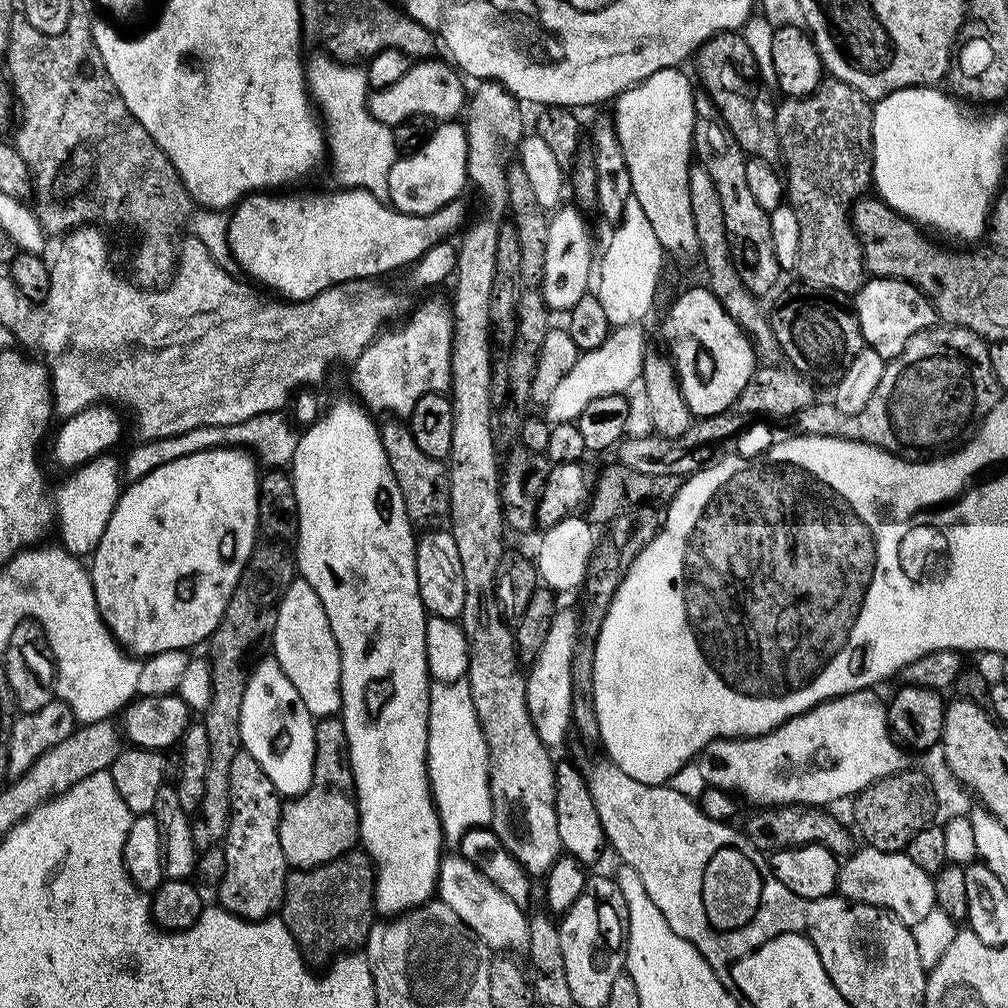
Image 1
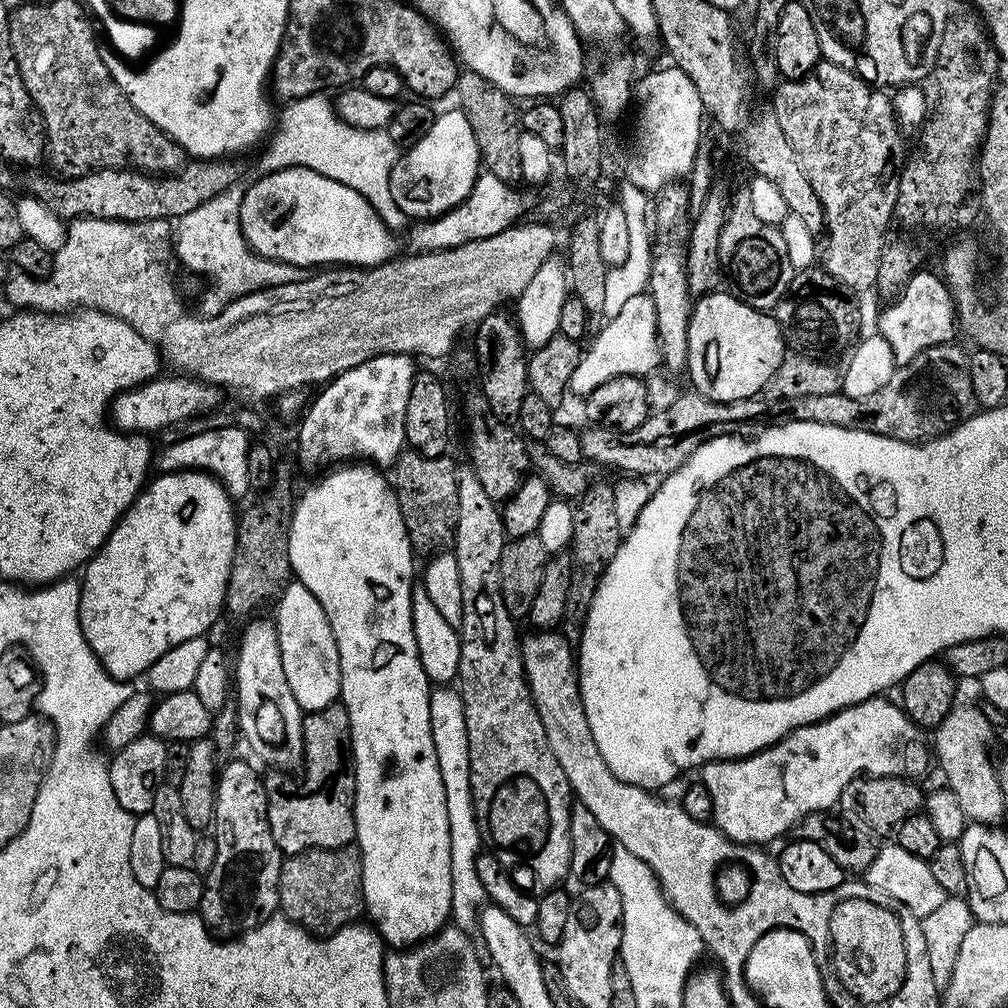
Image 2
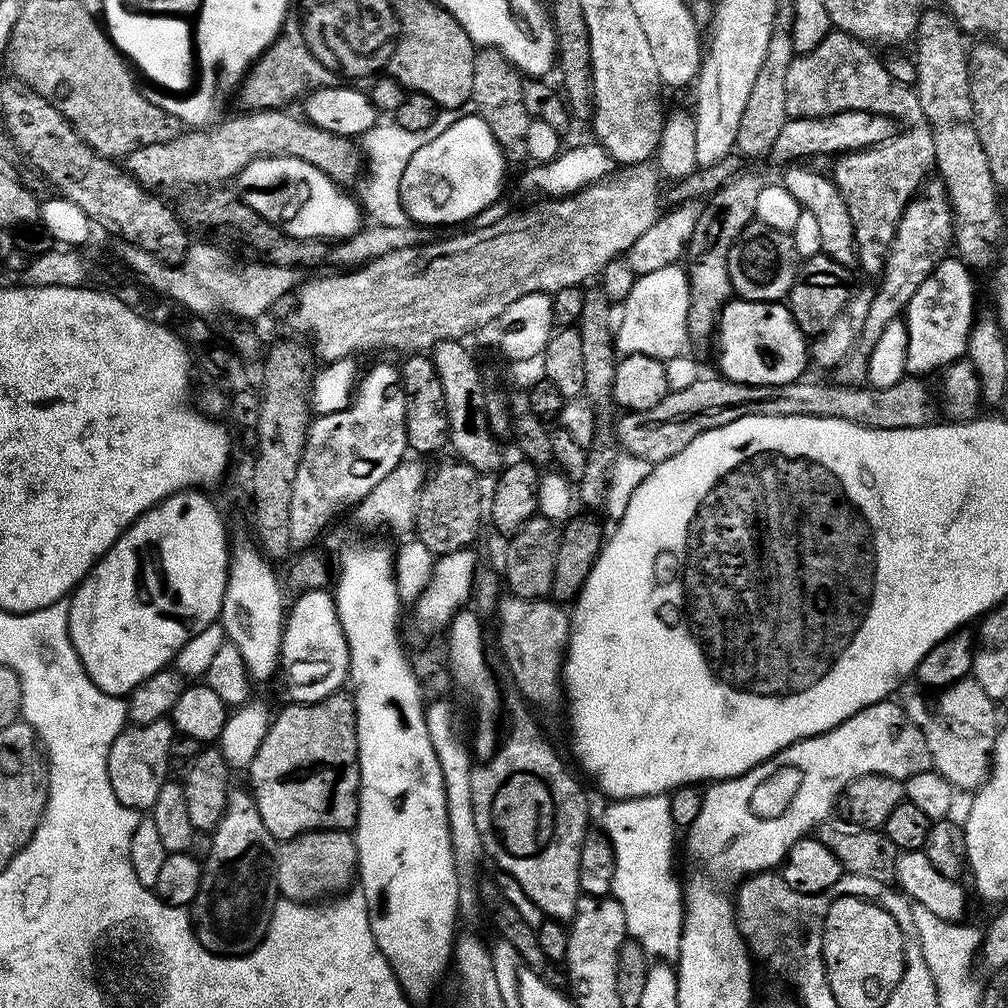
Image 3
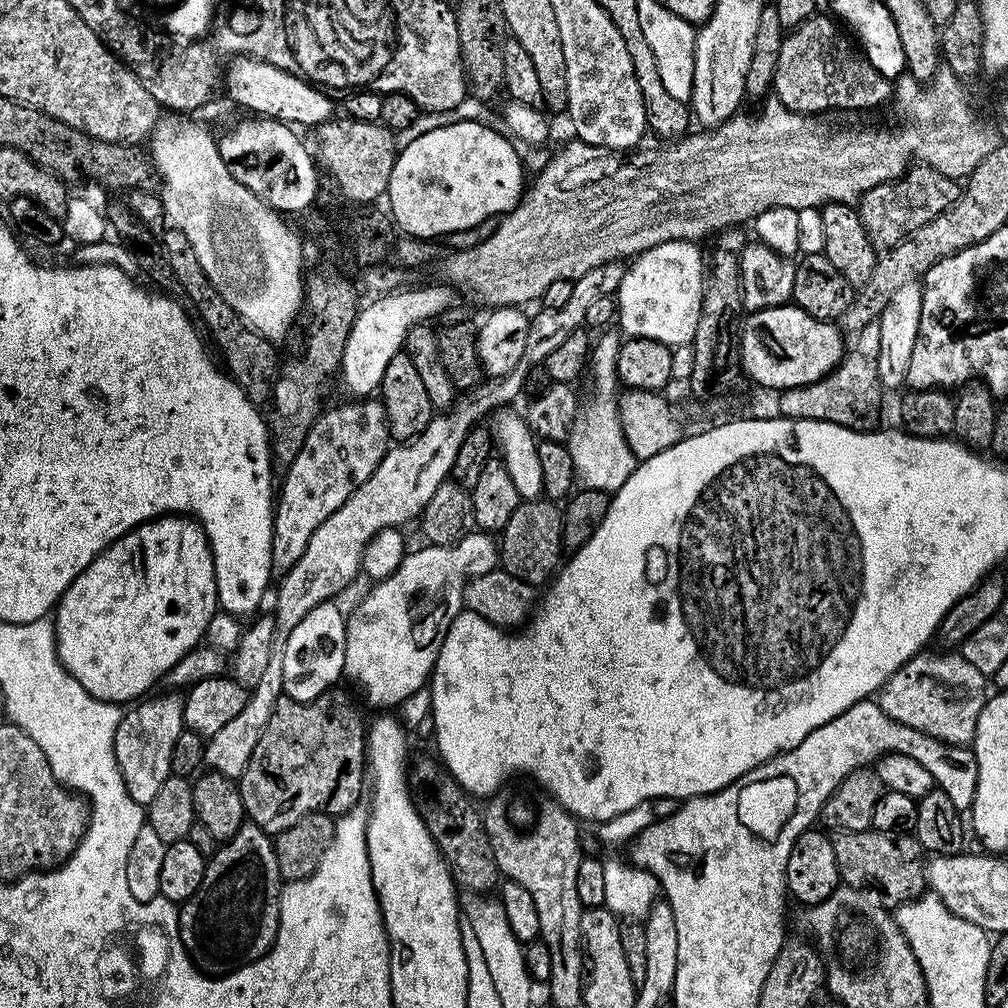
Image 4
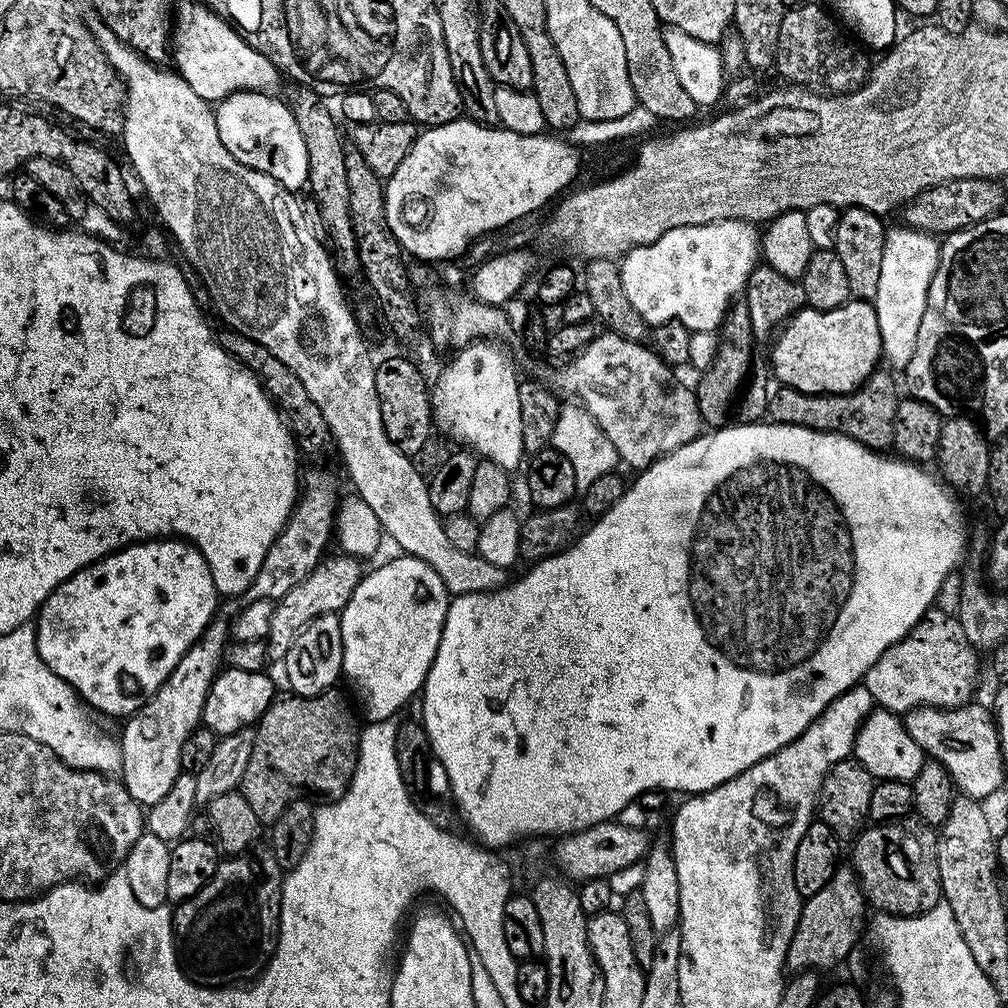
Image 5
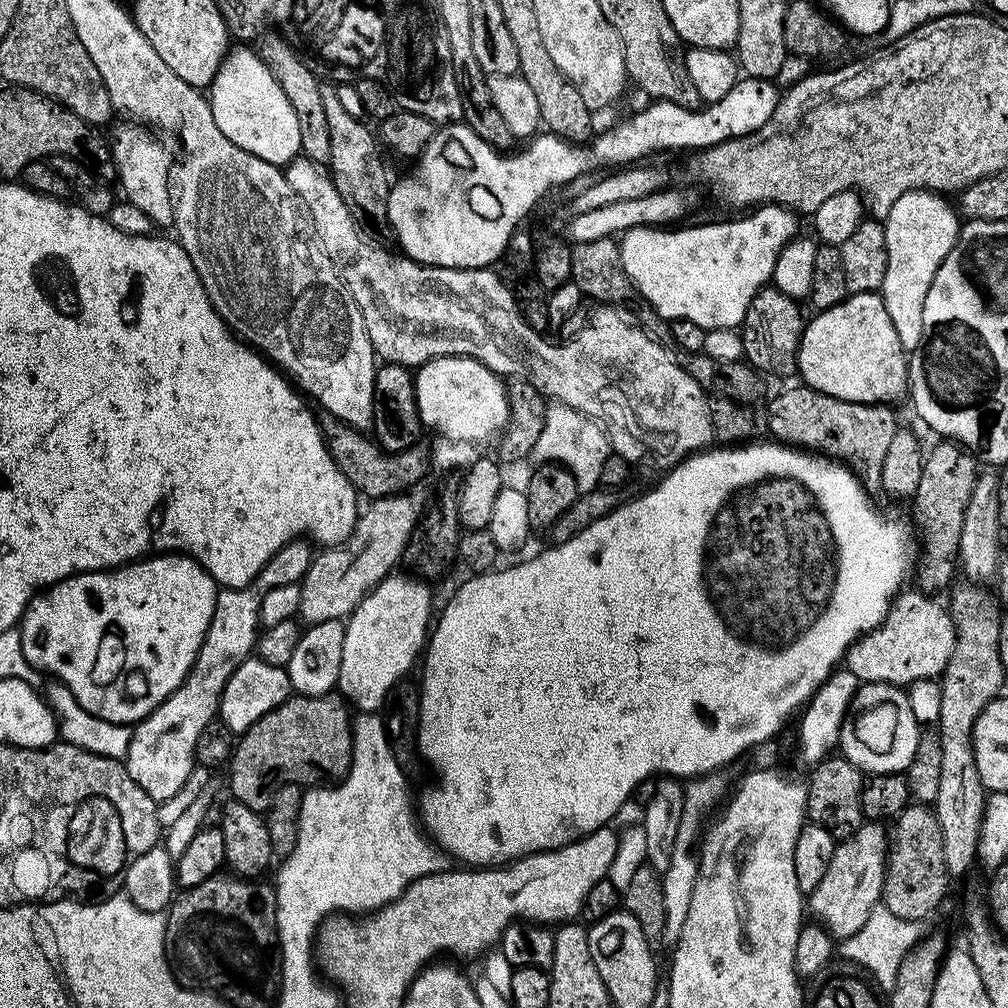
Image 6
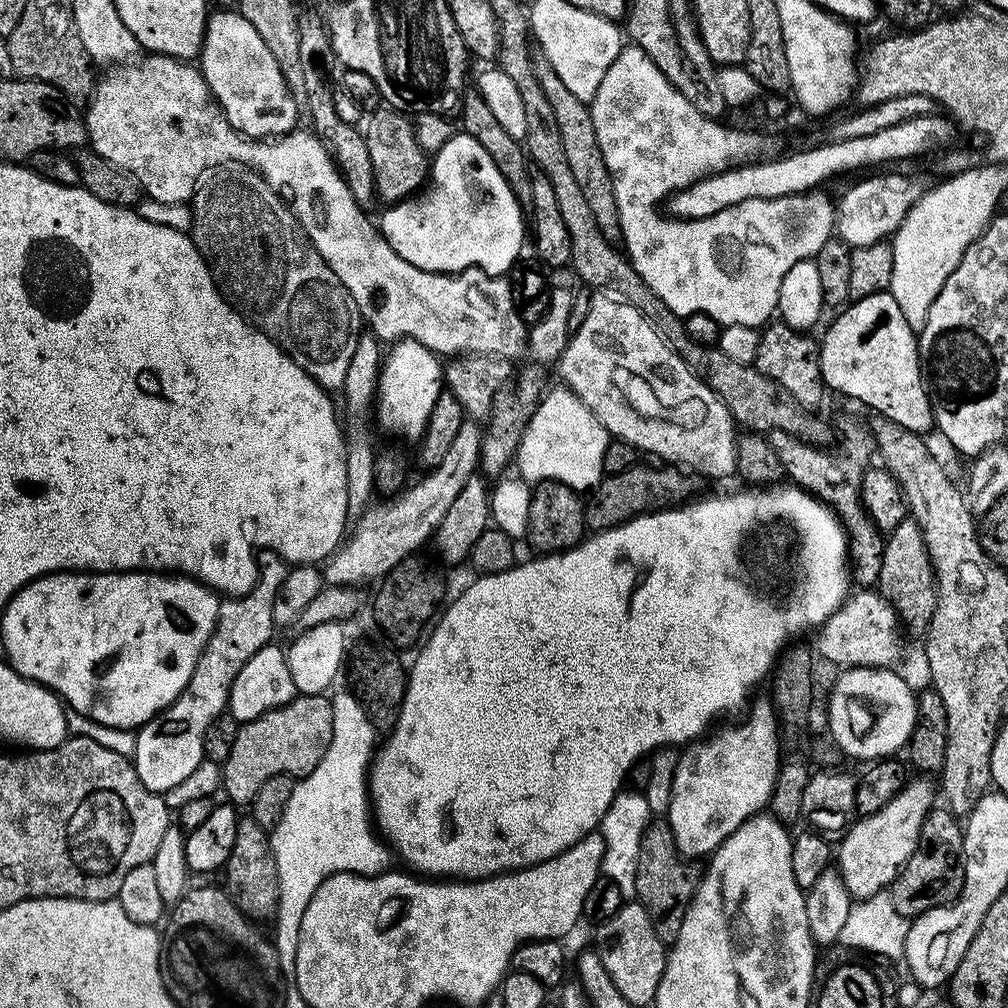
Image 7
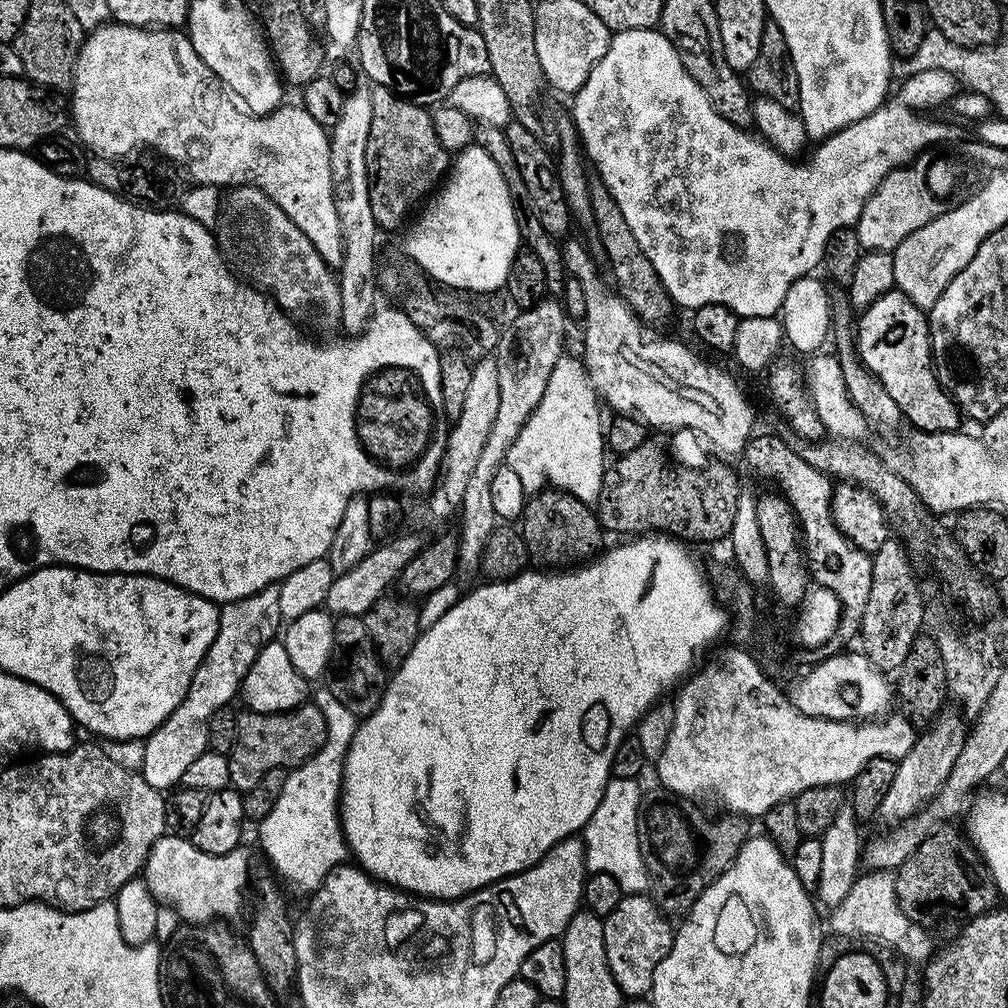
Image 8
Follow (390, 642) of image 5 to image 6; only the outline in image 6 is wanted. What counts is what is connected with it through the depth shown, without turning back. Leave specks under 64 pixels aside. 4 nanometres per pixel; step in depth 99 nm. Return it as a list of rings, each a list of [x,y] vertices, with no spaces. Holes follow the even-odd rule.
[[[391,573],[370,590],[345,623],[336,688],[357,711],[366,714],[379,711],[415,660],[417,663],[434,614],[427,583],[397,574]]]

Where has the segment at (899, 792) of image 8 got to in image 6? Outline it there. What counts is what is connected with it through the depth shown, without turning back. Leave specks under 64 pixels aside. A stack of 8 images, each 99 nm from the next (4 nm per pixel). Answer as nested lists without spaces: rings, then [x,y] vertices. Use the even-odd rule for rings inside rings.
[[[865,822],[854,836],[839,841],[822,882],[818,882],[818,886],[807,897],[807,911],[811,915],[813,912],[821,920],[817,921],[823,925],[828,935],[837,941],[858,934],[871,911],[881,903],[890,851],[890,836],[889,833],[884,833],[884,828],[885,825],[880,822]]]

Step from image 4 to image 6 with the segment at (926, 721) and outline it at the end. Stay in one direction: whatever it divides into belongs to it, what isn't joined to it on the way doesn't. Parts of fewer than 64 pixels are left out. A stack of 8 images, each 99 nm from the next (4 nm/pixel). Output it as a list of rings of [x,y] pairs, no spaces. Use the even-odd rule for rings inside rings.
[[[919,590],[901,591],[892,602],[886,618],[872,632],[865,632],[851,648],[848,649],[846,667],[854,673],[857,681],[866,684],[895,684],[911,686],[919,680],[936,680],[943,677],[946,666],[954,654],[956,645],[956,627],[952,621],[951,611],[939,604],[939,599]]]

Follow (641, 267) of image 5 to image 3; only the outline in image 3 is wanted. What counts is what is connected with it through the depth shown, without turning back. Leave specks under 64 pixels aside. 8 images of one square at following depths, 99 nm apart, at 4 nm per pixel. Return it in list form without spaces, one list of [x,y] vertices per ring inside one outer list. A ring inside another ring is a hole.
[[[679,263],[666,265],[661,269],[654,270],[653,273],[648,273],[645,276],[637,276],[633,282],[632,289],[629,294],[622,301],[625,306],[625,314],[623,315],[622,326],[619,327],[618,332],[614,335],[614,348],[617,353],[625,356],[652,356],[656,360],[668,361],[675,356],[681,355],[685,351],[684,344],[689,343],[688,327],[686,326],[686,306],[688,305],[688,273]]]

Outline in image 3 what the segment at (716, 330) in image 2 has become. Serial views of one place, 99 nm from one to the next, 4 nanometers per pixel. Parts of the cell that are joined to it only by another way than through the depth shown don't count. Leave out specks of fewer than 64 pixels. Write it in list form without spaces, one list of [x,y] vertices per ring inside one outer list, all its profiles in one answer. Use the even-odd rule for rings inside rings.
[[[733,298],[722,310],[718,325],[718,340],[720,336],[720,372],[726,380],[739,384],[789,384],[805,375],[804,367],[810,364],[810,344],[806,334],[794,322],[792,312],[787,303],[758,302],[757,300],[742,300]]]

